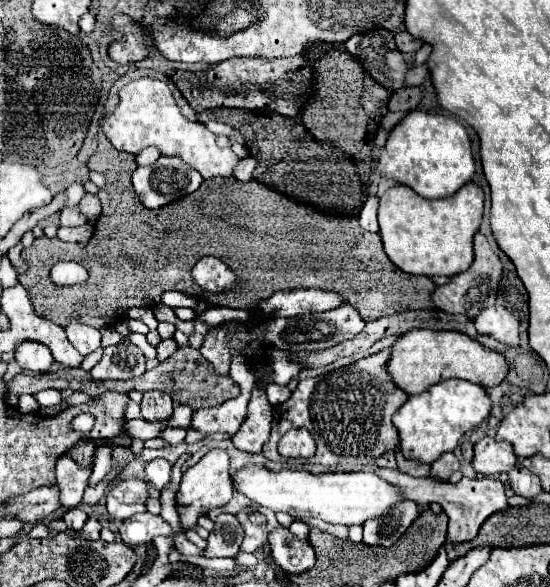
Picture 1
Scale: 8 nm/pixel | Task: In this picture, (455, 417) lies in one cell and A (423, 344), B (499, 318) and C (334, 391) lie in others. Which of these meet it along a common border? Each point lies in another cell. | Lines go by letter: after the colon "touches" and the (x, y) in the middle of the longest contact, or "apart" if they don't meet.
A: touches (448, 379)
B: apart
C: touches (393, 422)

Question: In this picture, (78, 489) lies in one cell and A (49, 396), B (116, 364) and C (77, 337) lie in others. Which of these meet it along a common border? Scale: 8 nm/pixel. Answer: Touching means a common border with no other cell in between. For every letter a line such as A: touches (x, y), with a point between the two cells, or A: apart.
A: apart
B: apart
C: apart

